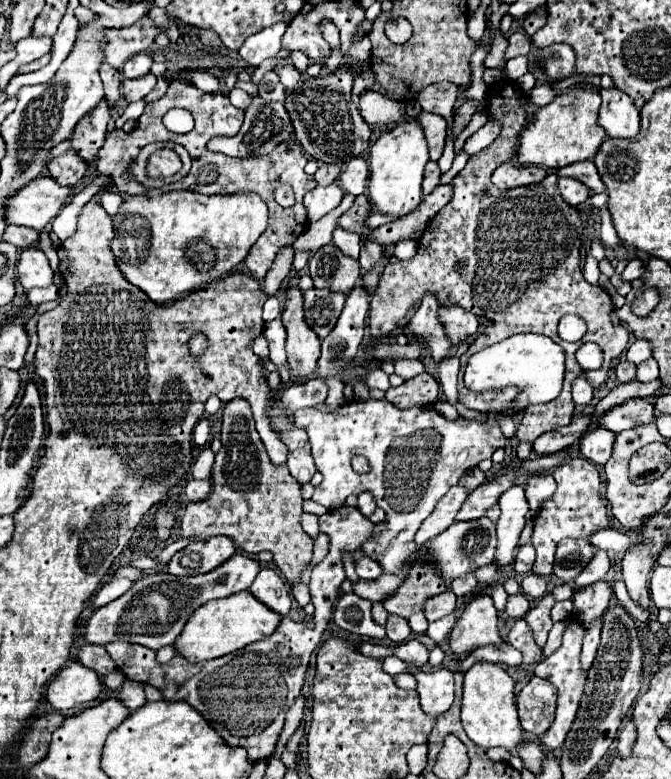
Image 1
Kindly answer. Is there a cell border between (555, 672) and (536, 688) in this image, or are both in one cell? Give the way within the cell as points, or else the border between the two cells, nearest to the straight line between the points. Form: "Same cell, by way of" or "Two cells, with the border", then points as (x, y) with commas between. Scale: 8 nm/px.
Two cells, with the border (533, 675), (537, 677), (542, 677), (543, 679), (550, 681), (556, 688)

